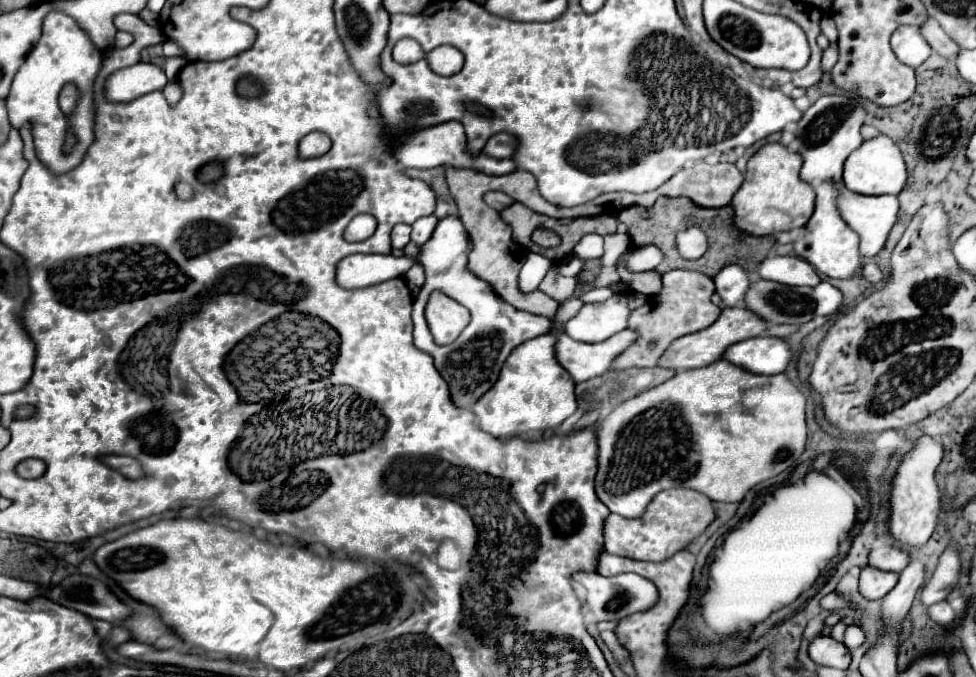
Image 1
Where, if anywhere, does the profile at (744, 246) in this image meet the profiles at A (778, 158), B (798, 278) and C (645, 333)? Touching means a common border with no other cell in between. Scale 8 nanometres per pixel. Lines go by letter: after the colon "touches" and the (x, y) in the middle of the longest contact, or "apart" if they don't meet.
A: touches (739, 228)
B: touches (759, 264)
C: touches (702, 272)

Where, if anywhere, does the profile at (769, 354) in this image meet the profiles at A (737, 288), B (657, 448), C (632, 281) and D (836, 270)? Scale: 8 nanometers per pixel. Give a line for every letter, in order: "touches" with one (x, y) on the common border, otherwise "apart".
A: apart
B: touches (742, 368)
C: apart
D: apart

